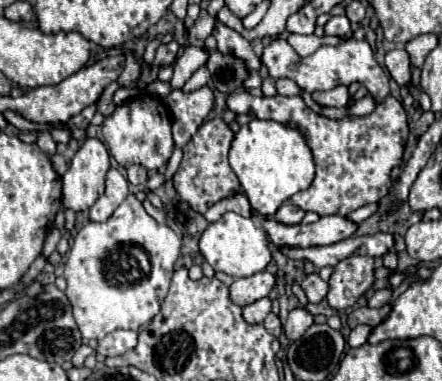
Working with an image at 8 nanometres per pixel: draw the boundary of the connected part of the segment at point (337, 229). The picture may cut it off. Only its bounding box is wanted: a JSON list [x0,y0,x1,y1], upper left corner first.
[254,211,356,249]

